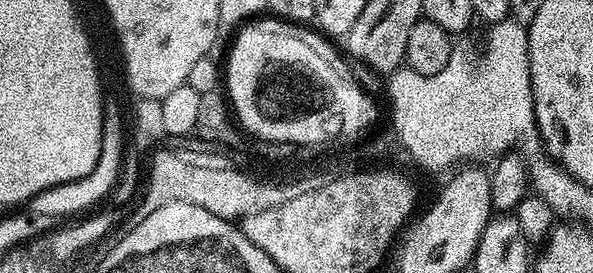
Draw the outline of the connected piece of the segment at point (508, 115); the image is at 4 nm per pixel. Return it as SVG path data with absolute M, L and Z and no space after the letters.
M509 18L507 20L500 20L497 24L491 25L491 27L489 27L487 30L489 32L486 33L484 36L484 45L481 46L480 52L472 44L457 43L455 47L453 47L452 53L450 54L450 62L446 62L446 66L442 66L442 70L438 70L438 74L430 74L429 76L423 76L422 74L418 74L416 71L414 71L414 69L404 66L401 67L399 70L391 73L391 75L387 77L386 92L388 88L388 100L390 103L392 103L392 124L390 124L391 131L396 133L396 137L399 140L399 147L403 149L403 151L408 151L409 154L412 155L413 158L416 159L417 162L420 163L421 166L424 167L425 170L428 172L440 172L443 170L443 168L448 167L448 169L451 169L453 167L453 165L451 166L451 164L454 163L455 160L464 160L460 162L468 162L471 161L468 160L471 158L471 156L480 156L483 154L483 152L496 152L495 154L508 154L511 153L513 150L519 150L521 153L529 154L528 152L536 152L539 150L539 148L541 151L542 141L540 138L540 132L536 129L536 115L534 114L534 102L532 101L532 83L530 82L530 54L528 53L528 29L527 27L525 27L523 23L519 24L519 22L515 20L515 18Z

